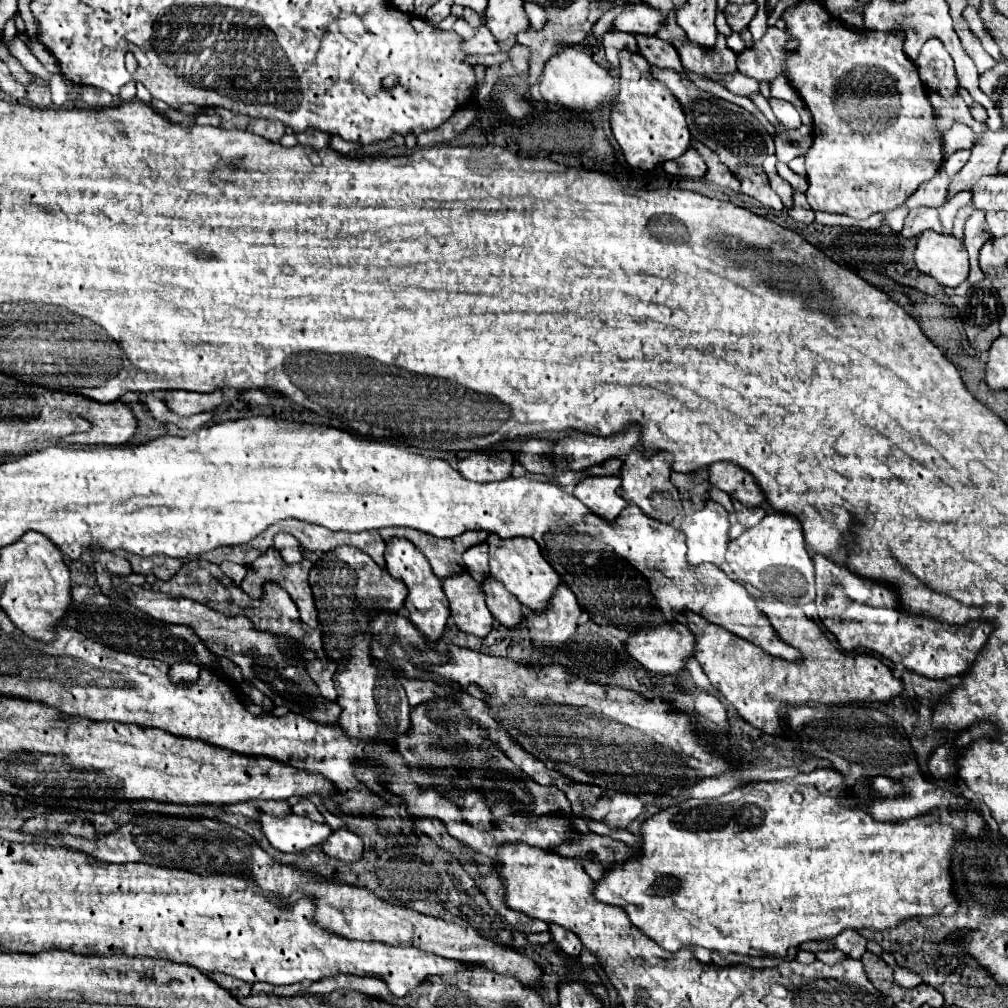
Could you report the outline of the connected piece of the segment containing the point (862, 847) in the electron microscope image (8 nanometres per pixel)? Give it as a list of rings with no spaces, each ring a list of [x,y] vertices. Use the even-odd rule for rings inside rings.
[[[817,768],[809,774],[797,774],[795,778],[787,778],[781,782],[757,782],[755,790],[737,788],[719,798],[705,798],[705,800],[683,800],[675,806],[669,806],[651,818],[645,820],[641,826],[641,856],[631,858],[619,866],[611,866],[603,880],[595,888],[595,898],[607,904],[621,906],[629,916],[631,922],[659,946],[669,952],[675,952],[683,946],[705,946],[709,950],[717,950],[721,956],[729,952],[745,954],[745,956],[787,956],[791,946],[799,946],[811,940],[829,940],[841,934],[843,930],[887,930],[899,926],[899,922],[915,916],[953,916],[959,910],[959,900],[955,896],[955,882],[951,874],[951,852],[955,848],[955,836],[965,838],[983,838],[987,836],[985,818],[975,810],[929,810],[905,822],[877,822],[875,818],[865,818],[865,808],[875,798],[891,798],[903,792],[903,784],[887,776],[863,776],[857,784],[845,790],[845,776],[833,768]],[[843,798],[851,798],[853,804],[845,806]]]

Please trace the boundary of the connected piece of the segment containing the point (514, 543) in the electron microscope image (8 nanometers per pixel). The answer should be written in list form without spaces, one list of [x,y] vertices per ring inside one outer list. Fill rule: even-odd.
[[[489,536],[487,544],[489,544],[489,566],[491,566],[489,576],[503,582],[503,586],[529,610],[545,612],[547,604],[551,602],[551,596],[555,596],[561,584],[561,578],[553,570],[553,566],[545,560],[539,544],[527,538],[503,540],[499,536]]]

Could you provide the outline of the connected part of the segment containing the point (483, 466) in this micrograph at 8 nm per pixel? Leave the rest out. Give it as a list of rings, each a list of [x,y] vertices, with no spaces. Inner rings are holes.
[[[473,450],[459,460],[457,470],[473,482],[493,482],[511,476],[511,454],[495,450]]]

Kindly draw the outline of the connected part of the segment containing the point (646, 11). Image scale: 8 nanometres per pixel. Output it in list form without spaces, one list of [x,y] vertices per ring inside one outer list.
[[[631,4],[623,8],[623,12],[615,18],[615,28],[621,32],[653,36],[663,26],[663,20],[665,18],[661,16],[661,12],[655,12],[645,4]]]

